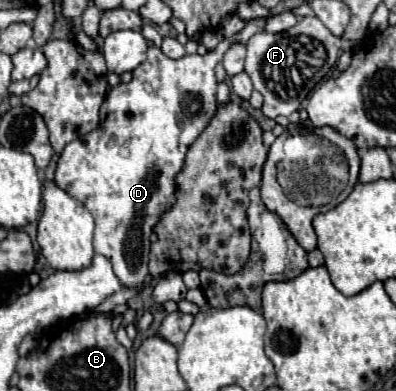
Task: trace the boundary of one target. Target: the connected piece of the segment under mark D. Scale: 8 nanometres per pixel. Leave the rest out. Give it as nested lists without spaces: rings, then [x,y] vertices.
[[[264,18],[252,20],[236,36],[222,40],[214,52],[208,52],[204,56],[186,54],[178,60],[164,56],[162,50],[152,44],[148,48],[148,58],[132,72],[132,82],[118,84],[106,96],[100,108],[100,126],[92,130],[88,136],[70,142],[62,150],[54,182],[58,188],[62,188],[72,198],[80,200],[92,212],[96,220],[94,250],[112,262],[114,274],[118,276],[124,288],[138,288],[144,284],[148,276],[150,234],[156,224],[156,216],[160,216],[160,208],[164,208],[164,204],[172,204],[172,192],[176,190],[176,186],[172,184],[172,176],[180,172],[180,164],[184,162],[184,152],[188,150],[188,144],[196,140],[196,136],[204,130],[204,124],[208,124],[208,120],[214,116],[218,108],[216,104],[218,80],[214,76],[214,66],[222,60],[232,40],[248,42],[250,36],[262,30],[264,30]]]

